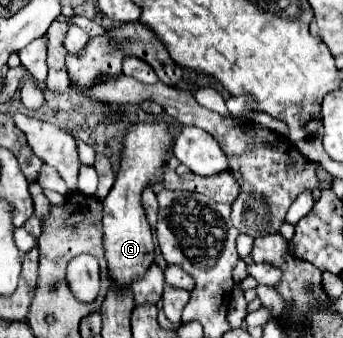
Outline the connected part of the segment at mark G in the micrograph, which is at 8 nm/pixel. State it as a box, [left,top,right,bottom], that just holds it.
[102,121,172,287]

